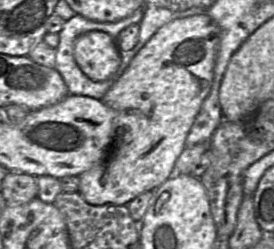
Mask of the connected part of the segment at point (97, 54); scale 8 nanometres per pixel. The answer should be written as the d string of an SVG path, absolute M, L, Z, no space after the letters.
M102 31L80 35L75 41L74 56L82 72L96 82L114 77L122 61L115 39Z

